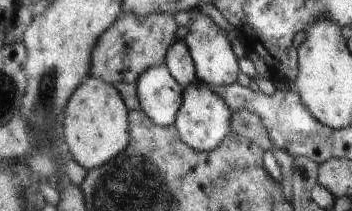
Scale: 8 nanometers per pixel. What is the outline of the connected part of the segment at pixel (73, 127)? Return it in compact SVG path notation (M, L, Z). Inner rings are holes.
M86 78L74 92L66 110L64 132L73 158L93 170L121 156L131 146L130 110L114 84L100 78Z

